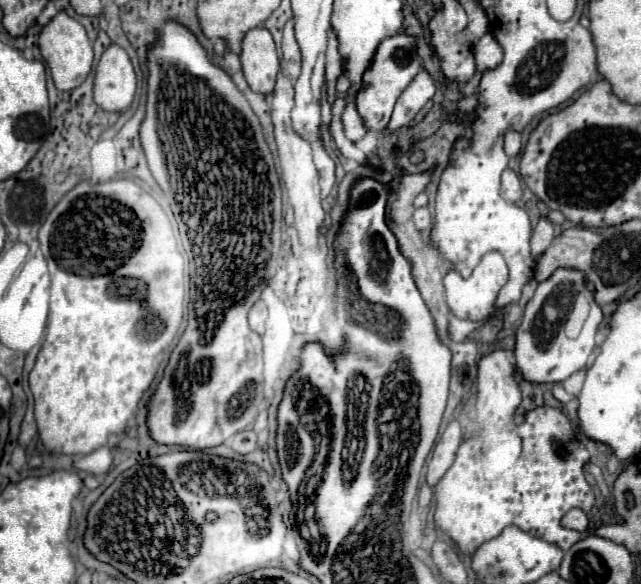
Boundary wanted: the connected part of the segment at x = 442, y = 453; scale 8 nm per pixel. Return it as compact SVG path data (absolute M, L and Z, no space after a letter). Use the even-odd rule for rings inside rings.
M452 421L452 423L446 427L446 431L442 433L440 441L436 443L436 447L434 447L432 459L430 459L428 469L426 469L428 485L436 485L436 483L440 481L440 477L450 469L450 465L454 463L456 451L458 451L458 447L460 447L460 441L462 441L460 423L458 423L458 421Z

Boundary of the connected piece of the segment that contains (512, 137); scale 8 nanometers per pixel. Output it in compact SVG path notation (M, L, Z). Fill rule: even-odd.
M508 131L508 133L506 133L504 147L506 147L506 153L508 153L510 157L520 155L520 151L522 151L522 137L520 137L516 131Z

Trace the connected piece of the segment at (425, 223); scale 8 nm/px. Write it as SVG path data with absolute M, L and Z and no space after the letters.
M420 207L420 209L414 211L414 225L416 225L420 231L432 227L432 217L430 217L428 207Z

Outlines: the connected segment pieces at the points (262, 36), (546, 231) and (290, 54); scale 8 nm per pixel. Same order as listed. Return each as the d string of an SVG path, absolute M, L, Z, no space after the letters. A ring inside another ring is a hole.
M250 29L242 39L240 53L244 77L254 93L270 95L276 85L276 75L280 71L278 51L268 29Z
M548 209L542 211L542 219L540 219L540 223L536 225L536 229L534 229L534 233L532 233L532 241L530 241L530 245L532 245L532 255L534 255L536 259L548 249L548 245L550 245L552 239L554 239L554 229L552 229L552 223L548 221L546 213L548 213Z
M292 19L284 25L282 59L284 59L284 69L286 71L300 71L300 47L294 39L294 21Z

